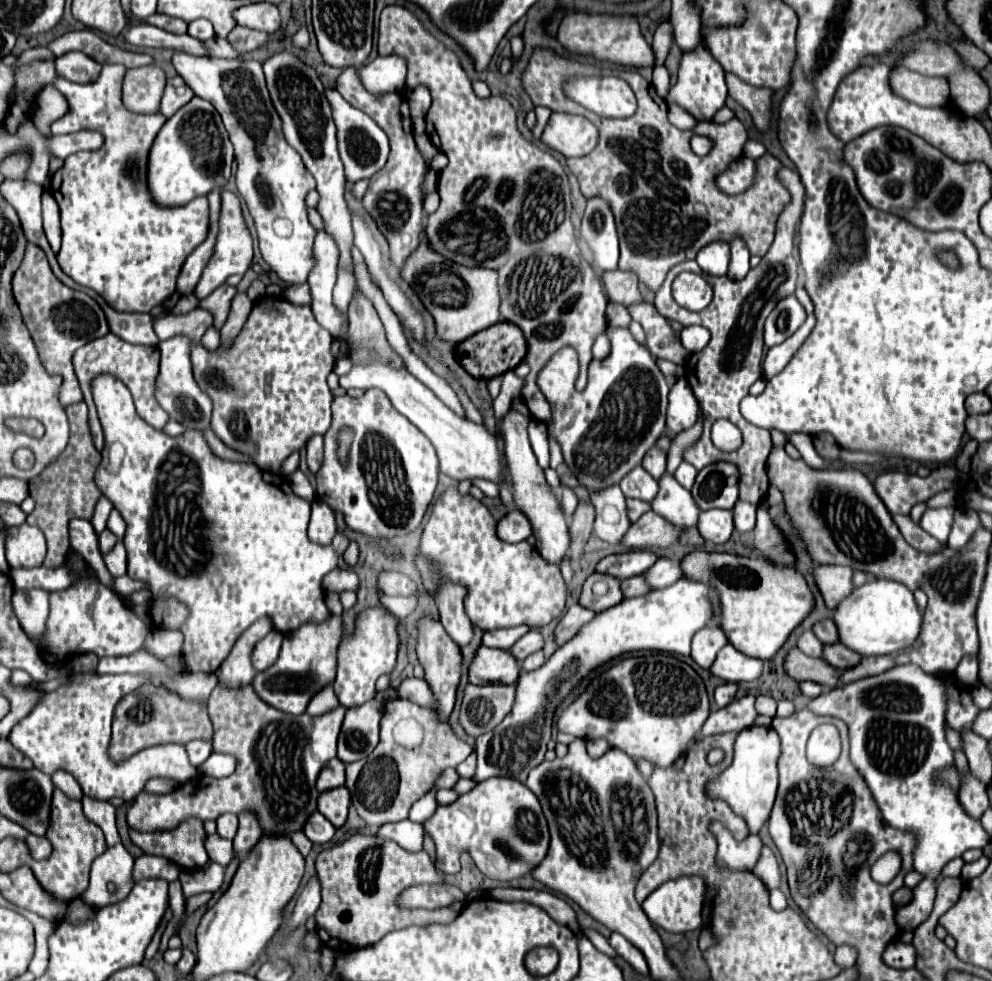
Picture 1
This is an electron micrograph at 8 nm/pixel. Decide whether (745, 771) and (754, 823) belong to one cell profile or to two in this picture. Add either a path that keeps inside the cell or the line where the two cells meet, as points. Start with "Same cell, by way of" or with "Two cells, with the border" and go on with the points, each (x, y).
Same cell, by way of (746, 797)

